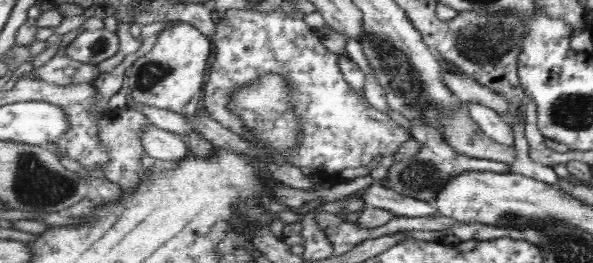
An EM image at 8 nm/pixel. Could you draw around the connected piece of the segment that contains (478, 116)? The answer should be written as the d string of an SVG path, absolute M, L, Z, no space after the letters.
M469 103L469 116L481 127L481 130L498 143L514 146L511 125L499 116L499 112L481 104Z

